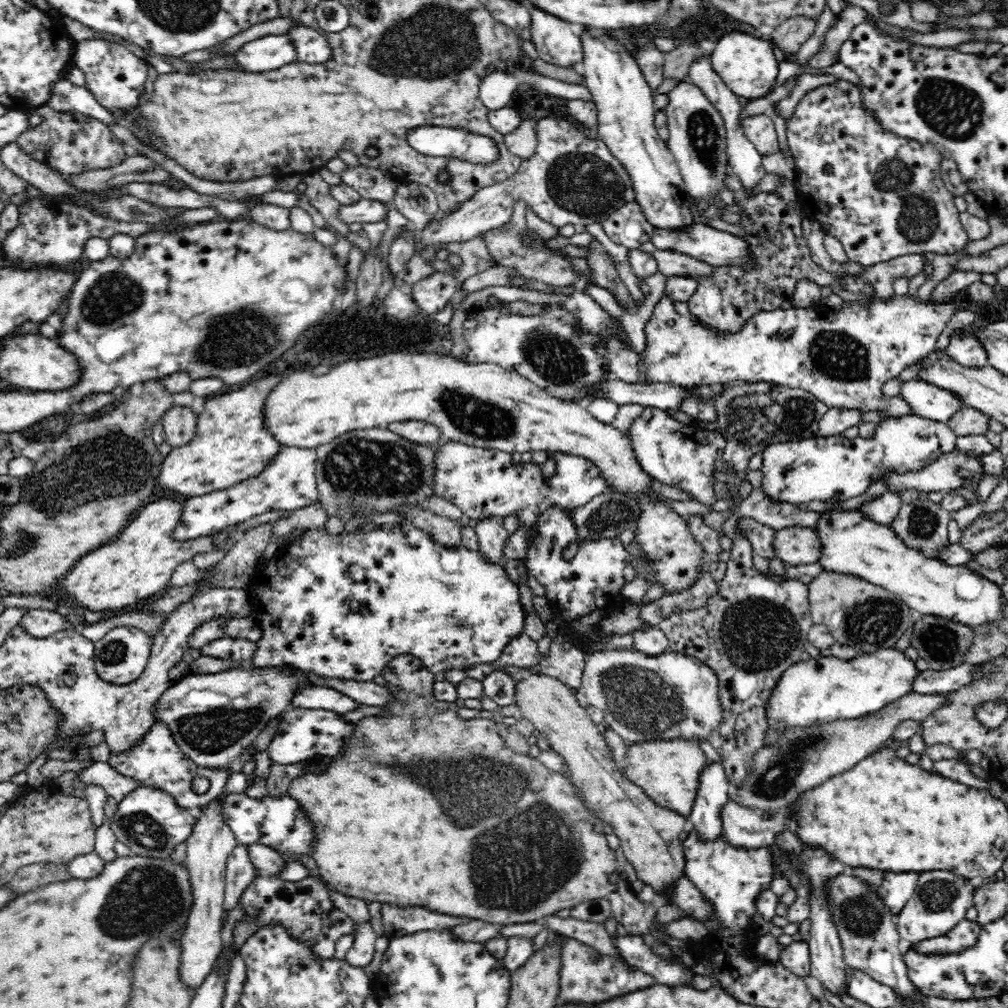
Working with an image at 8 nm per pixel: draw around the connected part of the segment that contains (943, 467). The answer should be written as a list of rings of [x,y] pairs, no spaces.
[[[956,448],[948,454],[940,455],[932,464],[918,472],[899,475],[892,473],[881,479],[888,490],[894,493],[903,489],[944,493],[946,490],[962,487],[964,478],[967,478],[965,482],[968,482],[980,474],[984,474],[982,462],[964,455],[964,452]]]

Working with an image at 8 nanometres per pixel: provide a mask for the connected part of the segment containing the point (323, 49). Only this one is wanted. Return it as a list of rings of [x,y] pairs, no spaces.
[[[298,25],[289,30],[299,64],[317,65],[326,63],[332,56],[332,48],[325,36],[316,29]]]

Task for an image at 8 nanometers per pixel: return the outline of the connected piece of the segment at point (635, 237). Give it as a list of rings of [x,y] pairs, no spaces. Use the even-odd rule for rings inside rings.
[[[634,201],[622,209],[613,210],[602,228],[614,242],[629,249],[640,248],[656,230],[647,222]]]

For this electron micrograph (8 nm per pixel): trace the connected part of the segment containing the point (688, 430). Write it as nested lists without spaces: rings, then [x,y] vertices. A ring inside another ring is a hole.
[[[649,407],[632,422],[628,430],[636,458],[640,466],[654,479],[670,484],[691,494],[692,498],[702,504],[712,505],[716,502],[716,494],[712,489],[712,474],[714,474],[714,462],[719,458],[727,445],[727,441],[719,432],[708,432],[697,427],[696,424],[685,424],[678,421],[670,412],[665,412],[656,407]]]

